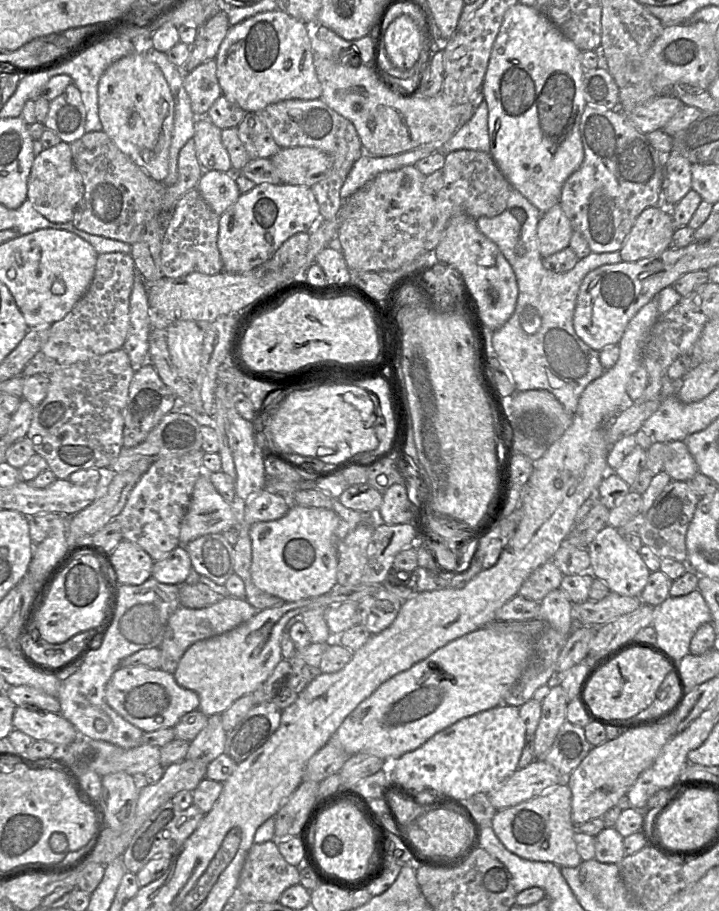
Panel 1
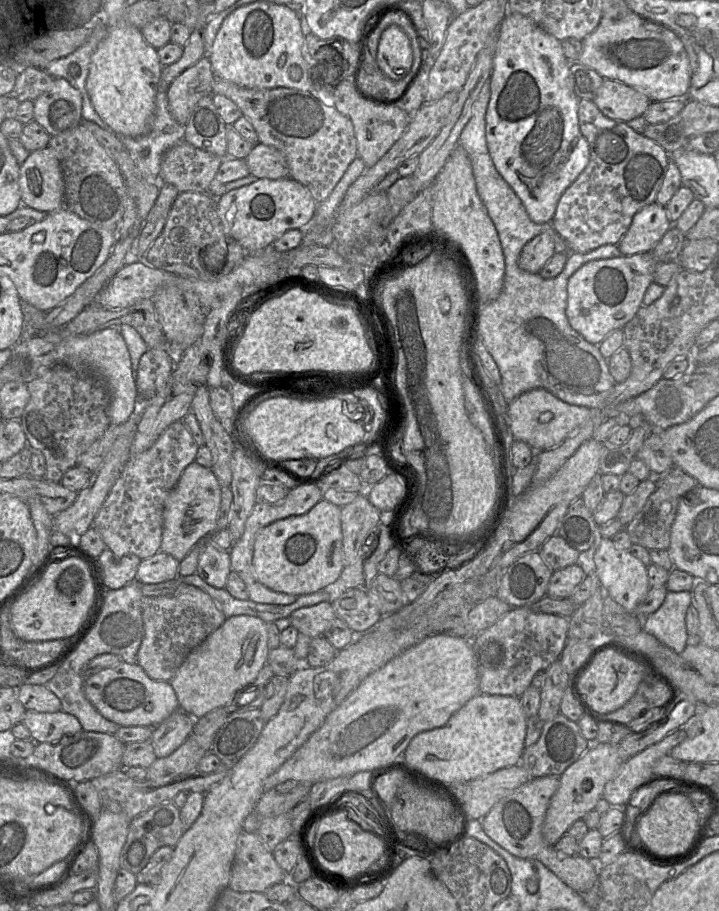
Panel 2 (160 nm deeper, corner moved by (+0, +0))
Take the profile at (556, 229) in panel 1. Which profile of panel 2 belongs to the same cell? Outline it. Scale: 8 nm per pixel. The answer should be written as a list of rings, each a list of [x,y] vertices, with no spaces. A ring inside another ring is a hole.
[[[541,233],[527,242],[518,258],[520,269],[529,273],[539,273],[555,254],[555,246],[549,233]]]

